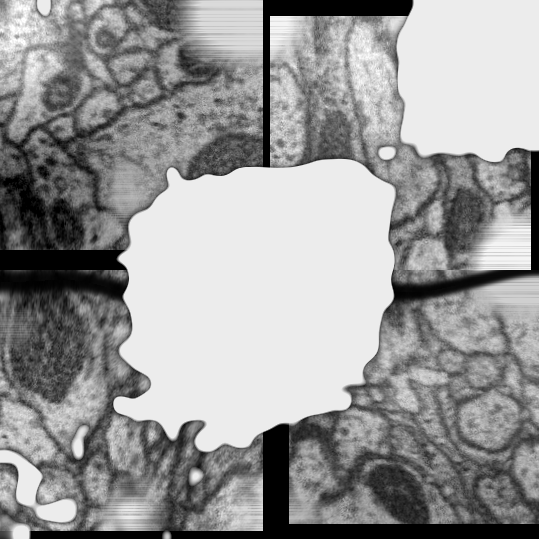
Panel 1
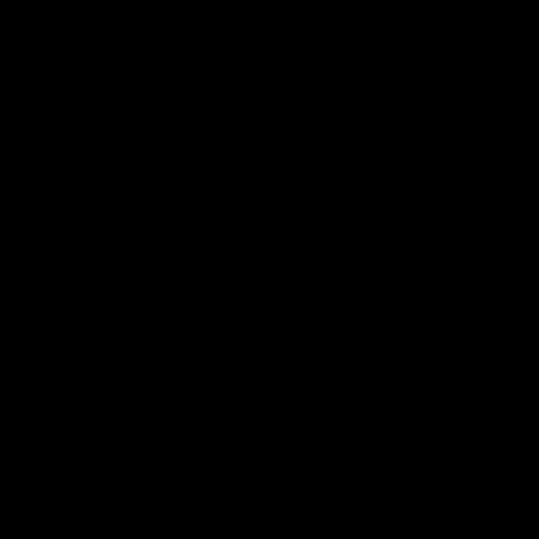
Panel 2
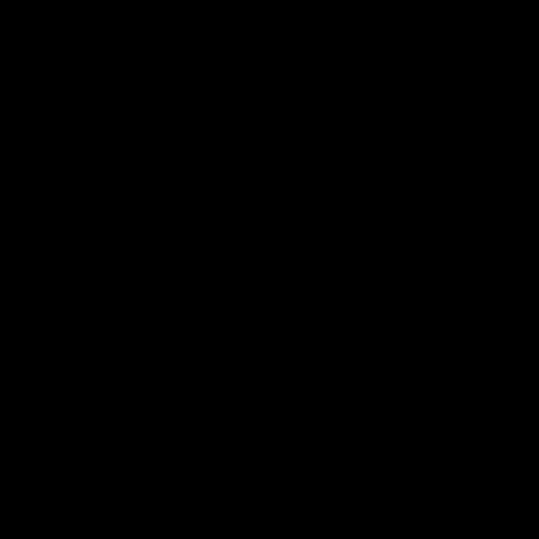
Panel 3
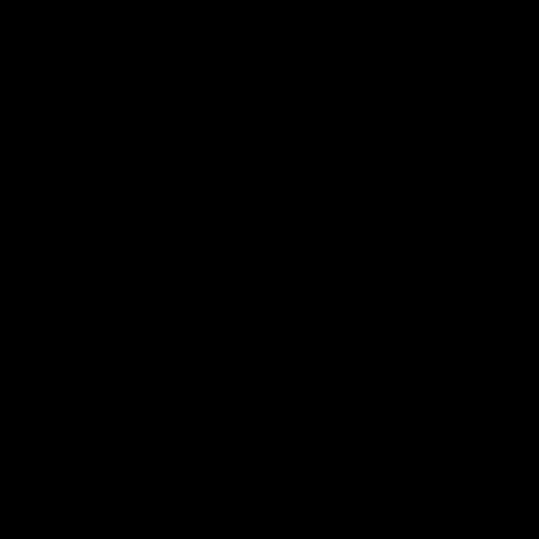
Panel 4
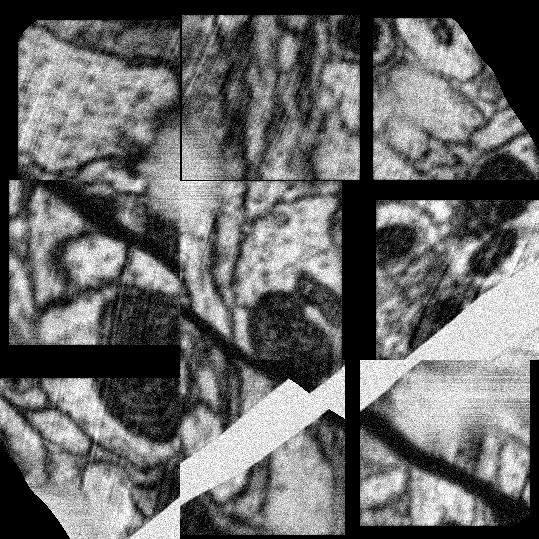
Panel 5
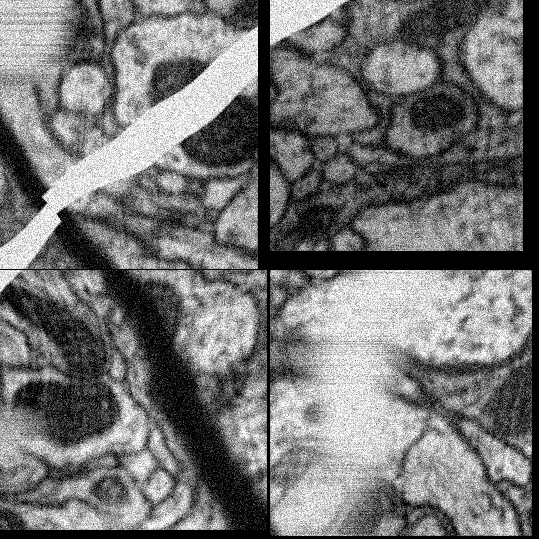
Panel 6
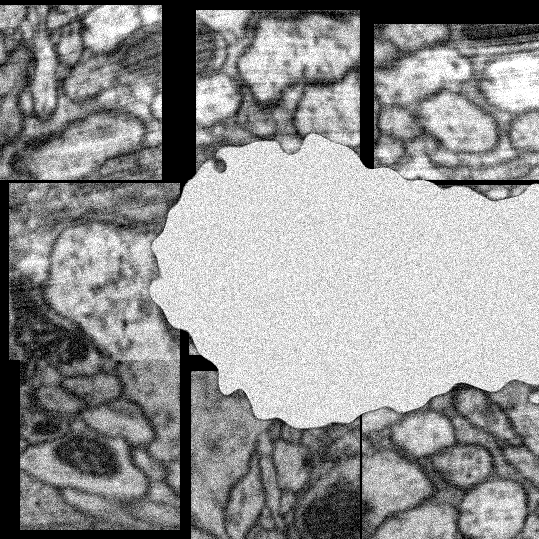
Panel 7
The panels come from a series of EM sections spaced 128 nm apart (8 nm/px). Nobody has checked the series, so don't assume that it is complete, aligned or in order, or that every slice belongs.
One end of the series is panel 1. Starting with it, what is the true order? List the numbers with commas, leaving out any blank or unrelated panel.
1, 7, 5, 6

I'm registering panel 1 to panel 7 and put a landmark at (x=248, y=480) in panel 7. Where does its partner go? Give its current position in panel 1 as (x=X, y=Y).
(x=73, y=220)

